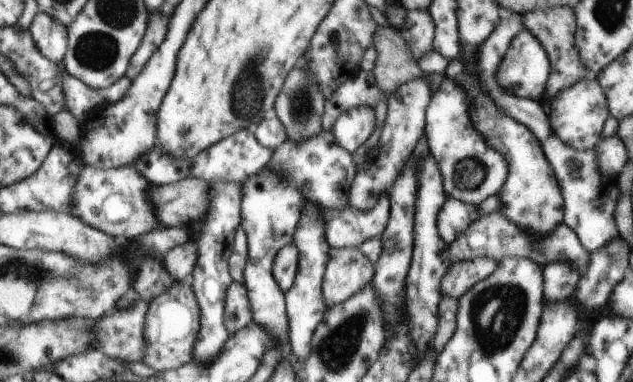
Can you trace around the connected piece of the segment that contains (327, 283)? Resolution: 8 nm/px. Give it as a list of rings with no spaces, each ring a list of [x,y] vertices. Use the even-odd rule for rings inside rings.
[[[331,248],[322,281],[327,307],[347,301],[374,278],[374,264],[359,248]]]

